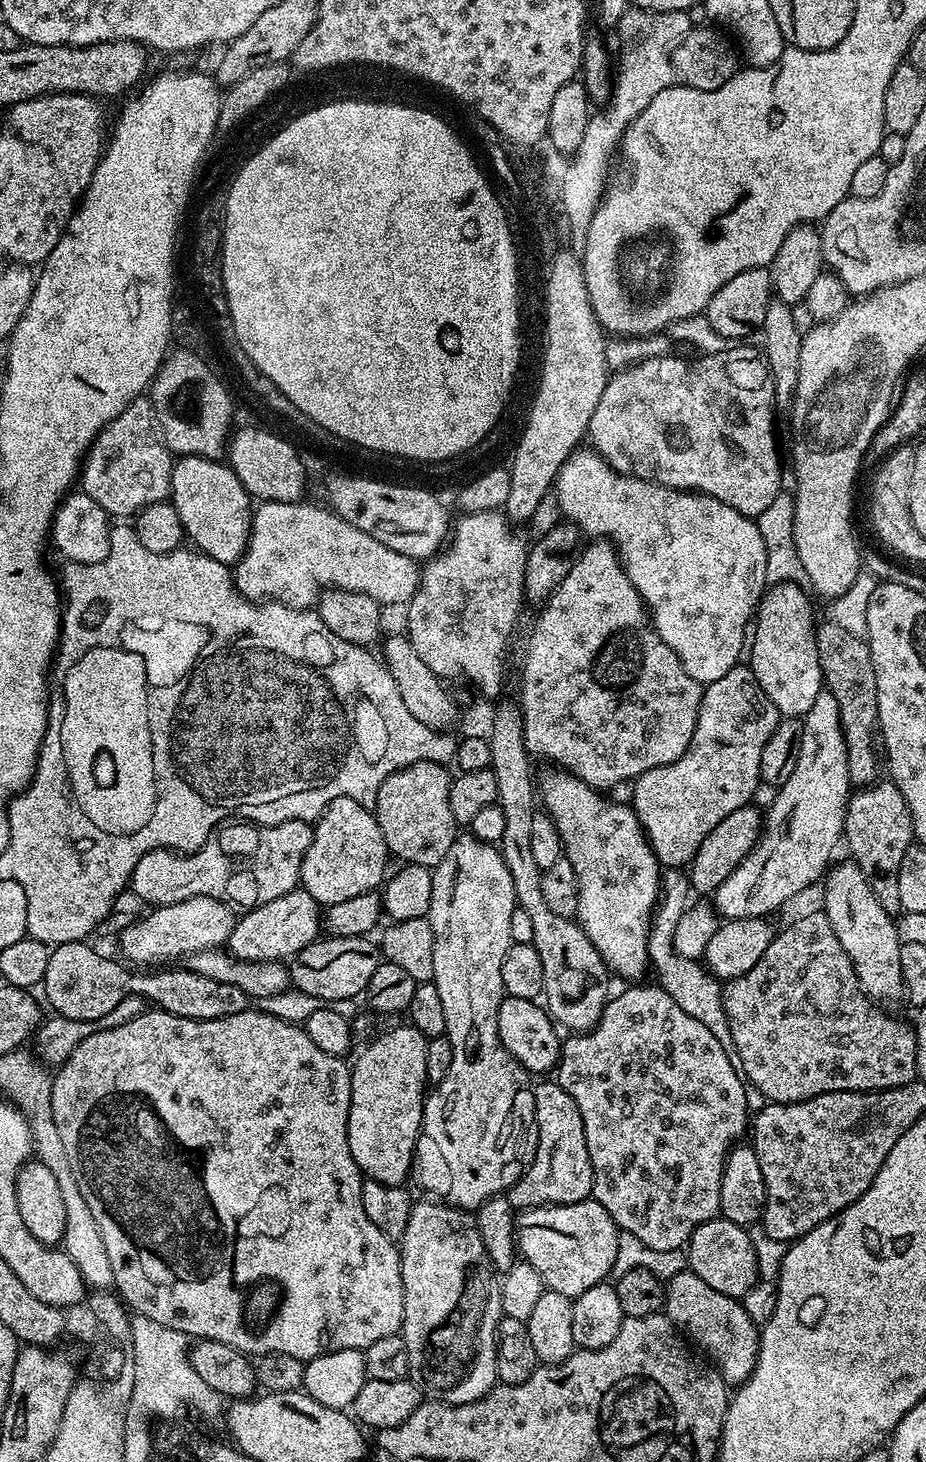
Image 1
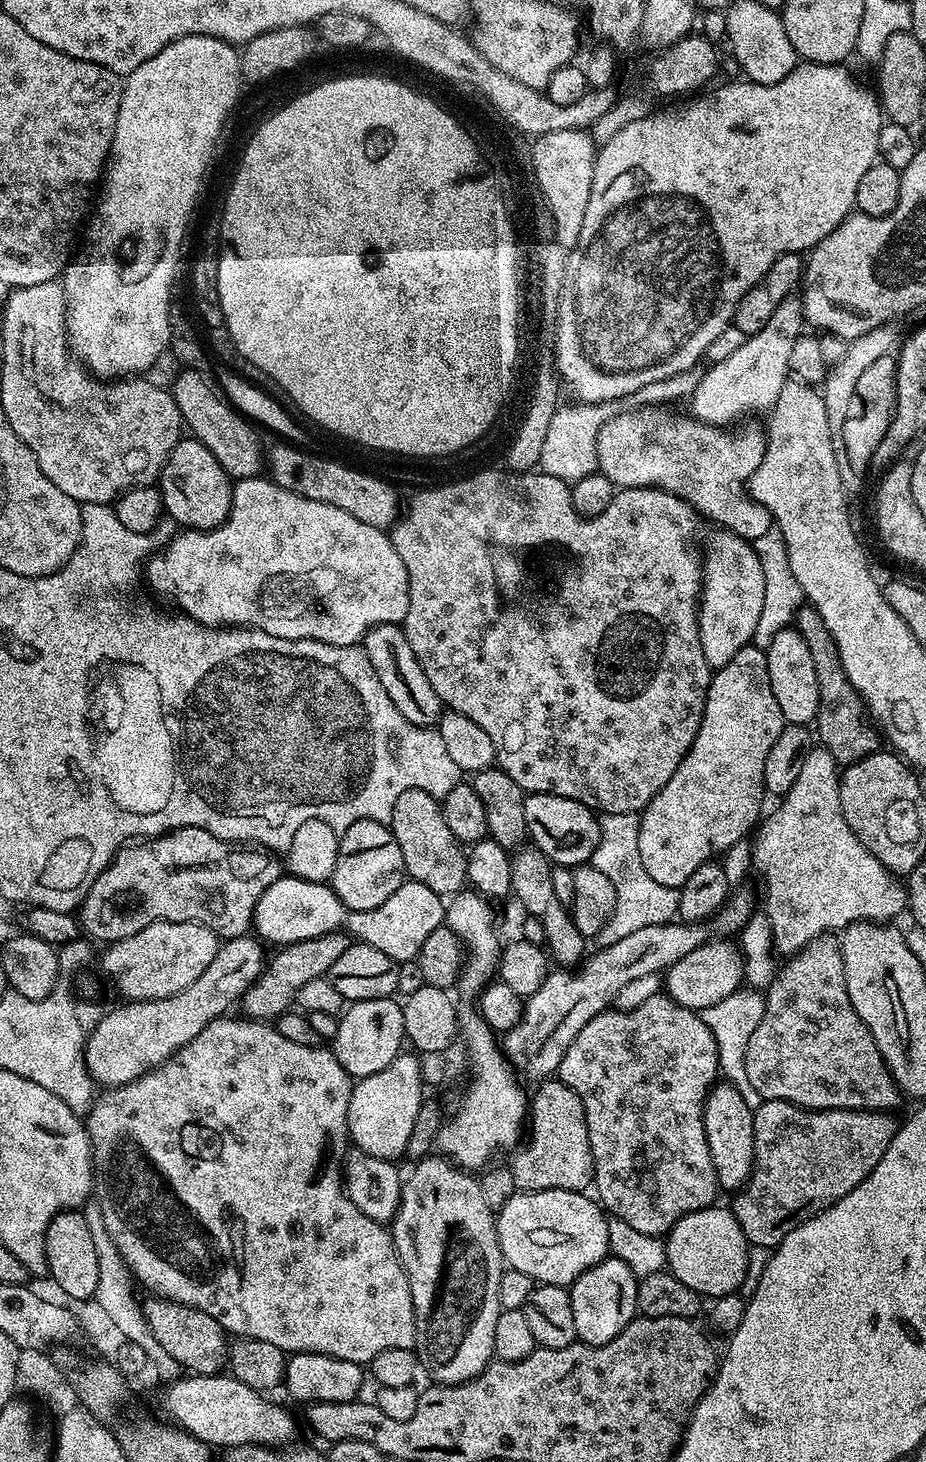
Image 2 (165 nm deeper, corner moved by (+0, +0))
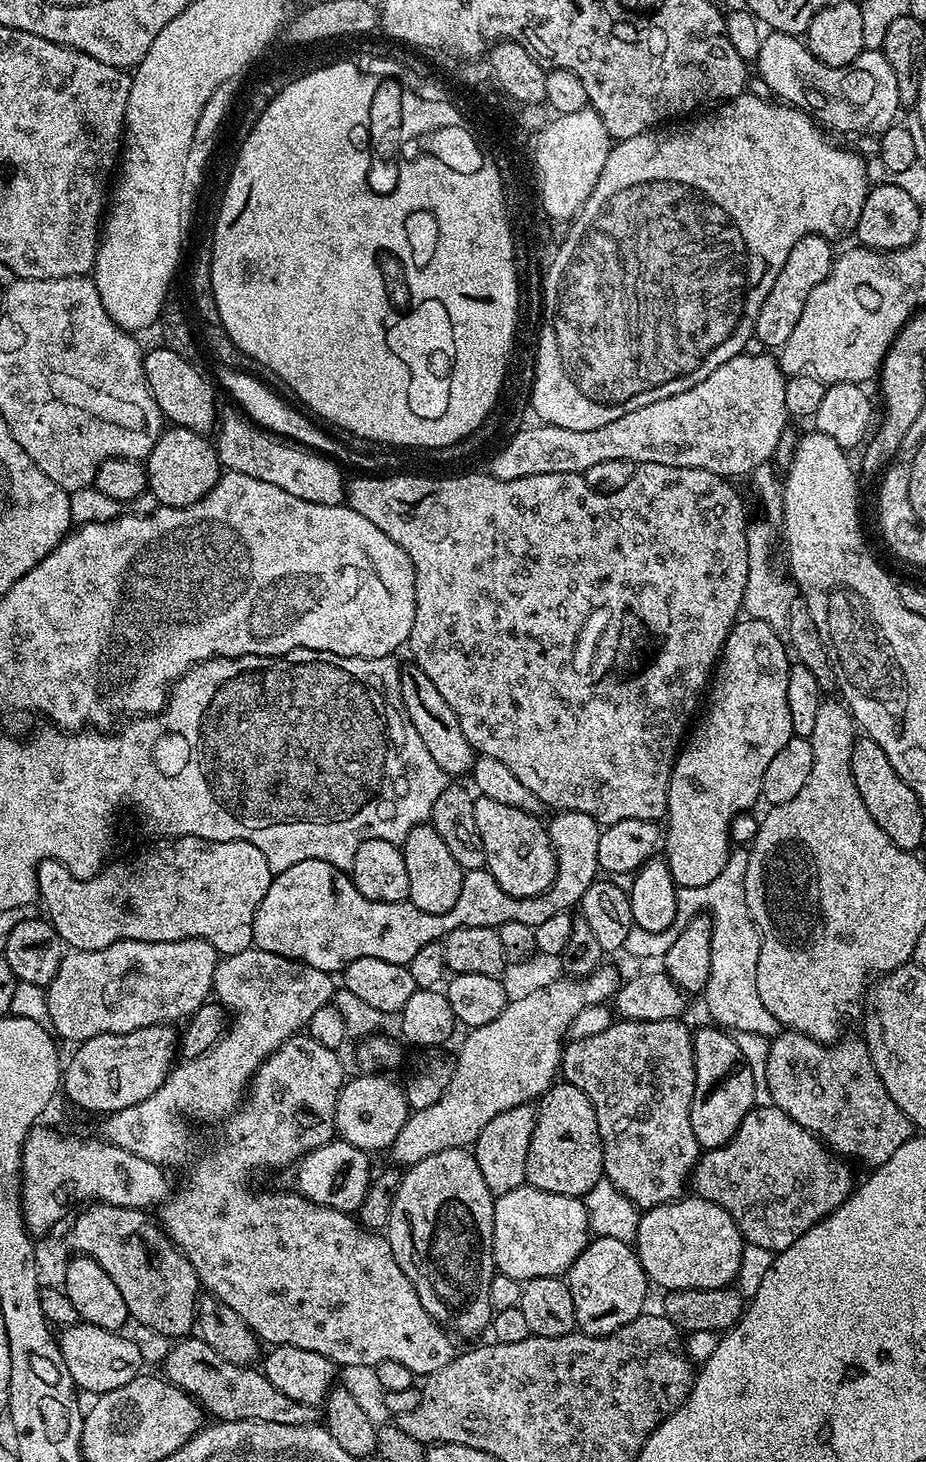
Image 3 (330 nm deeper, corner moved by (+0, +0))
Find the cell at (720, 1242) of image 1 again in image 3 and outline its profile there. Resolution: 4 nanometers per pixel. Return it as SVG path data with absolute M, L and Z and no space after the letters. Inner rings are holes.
M695 1194L647 1209L638 1222L636 1256L649 1281L668 1292L729 1287L737 1279L746 1241L734 1218Z

